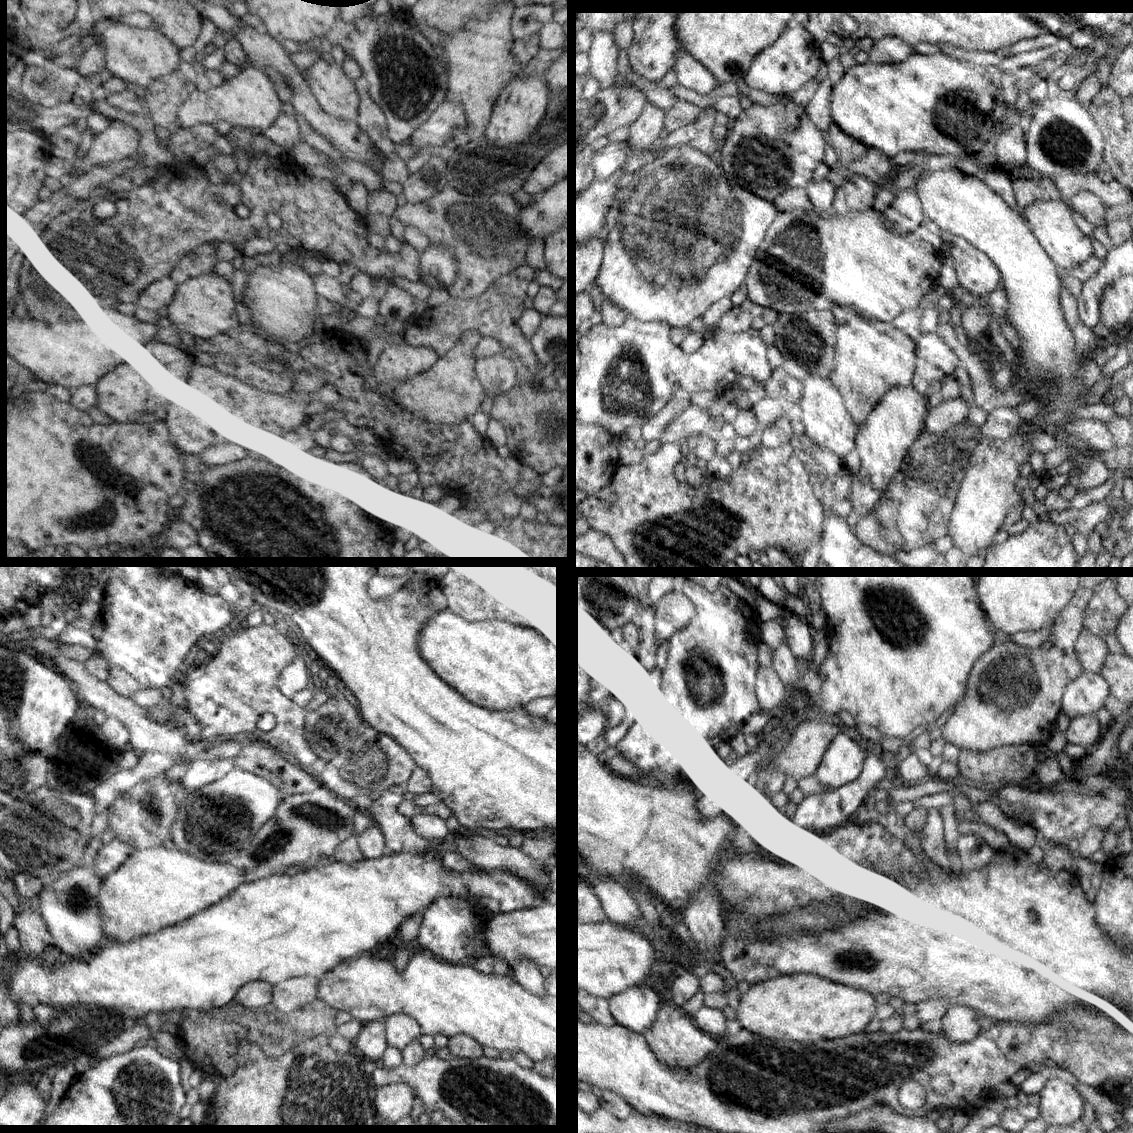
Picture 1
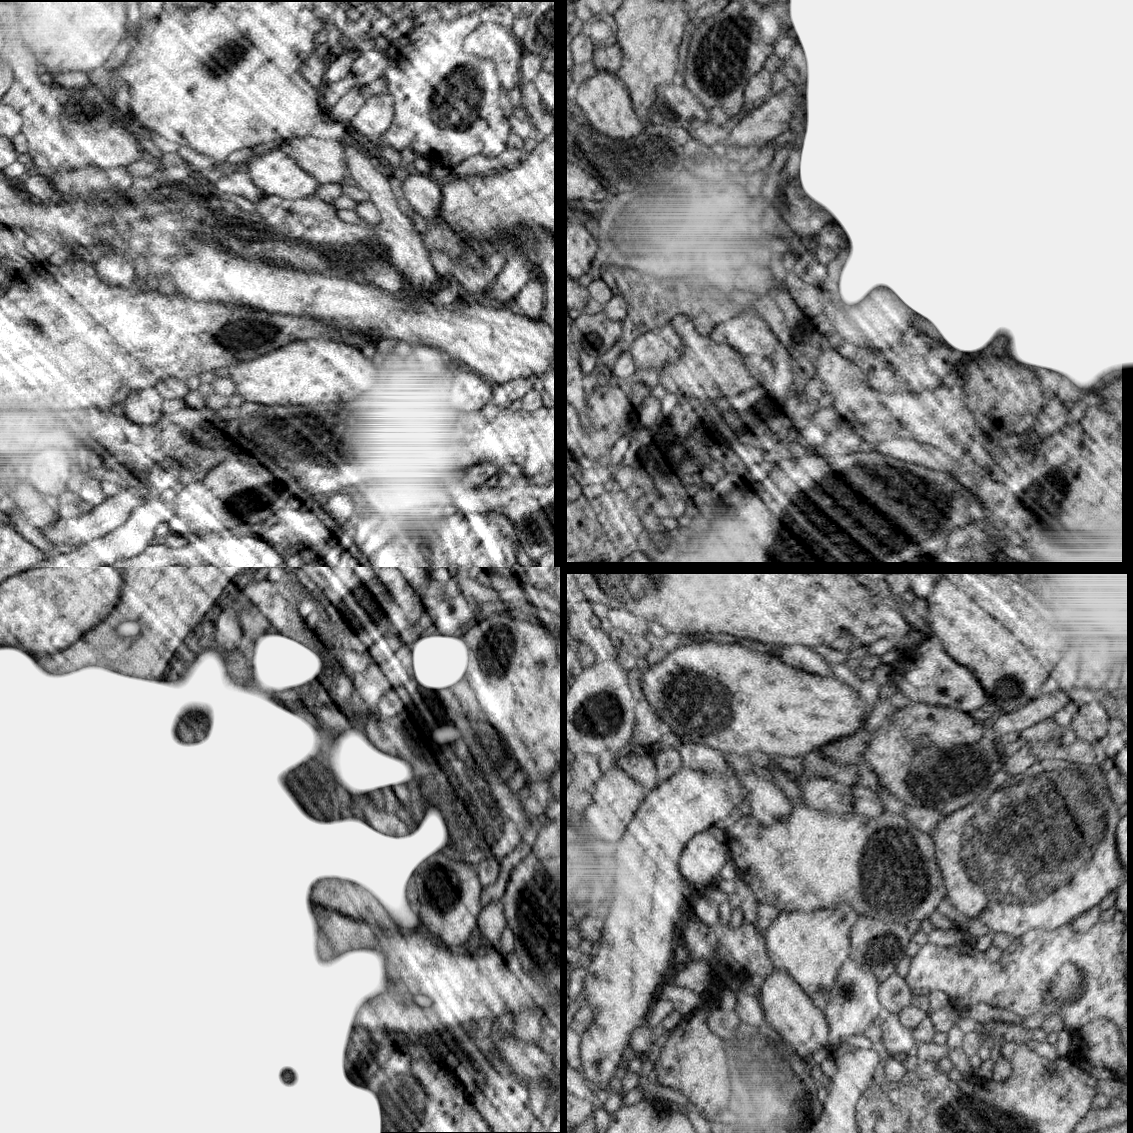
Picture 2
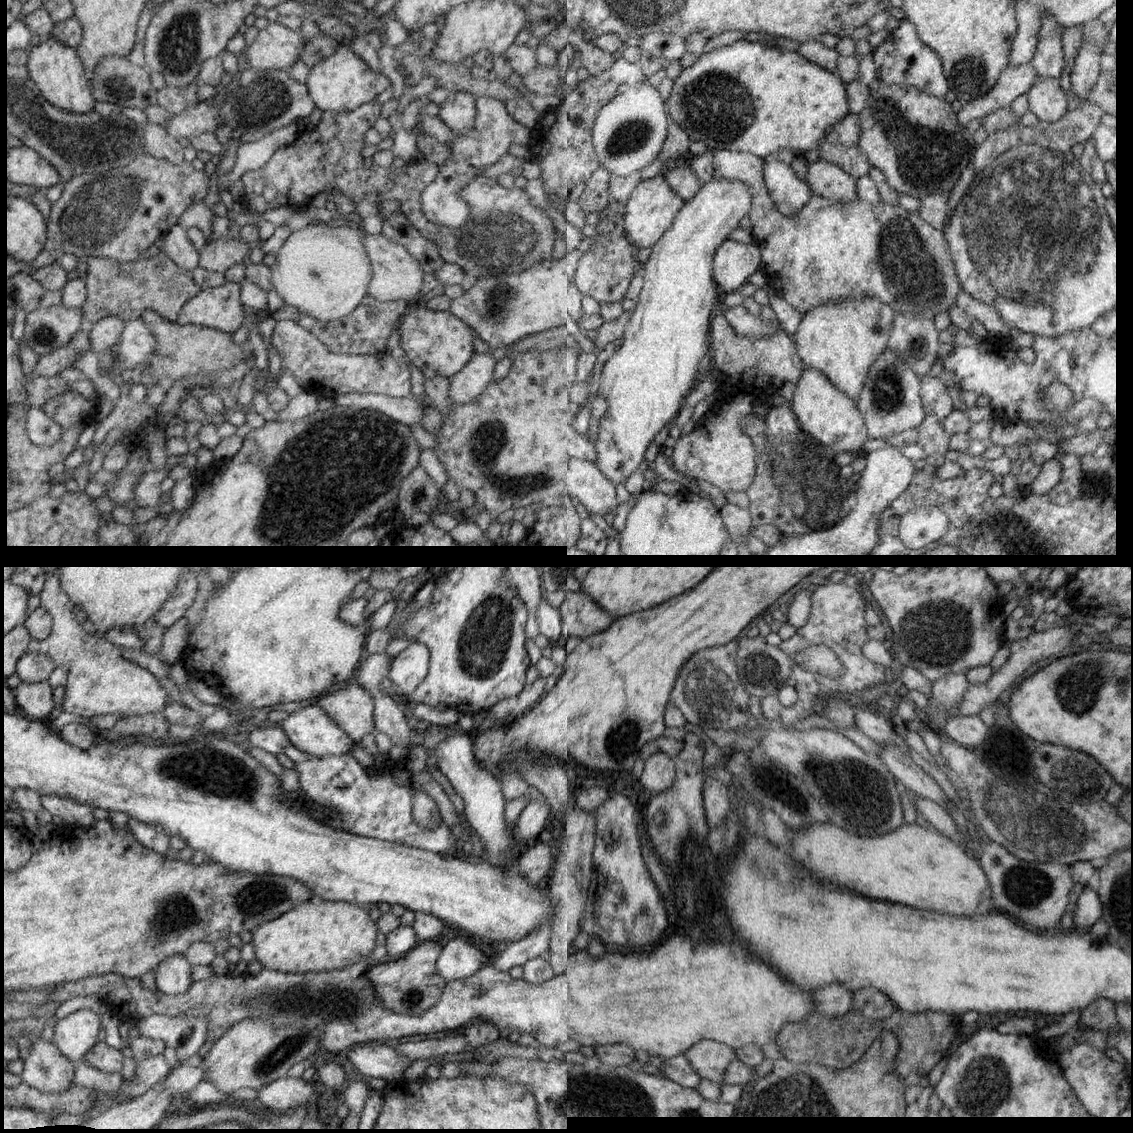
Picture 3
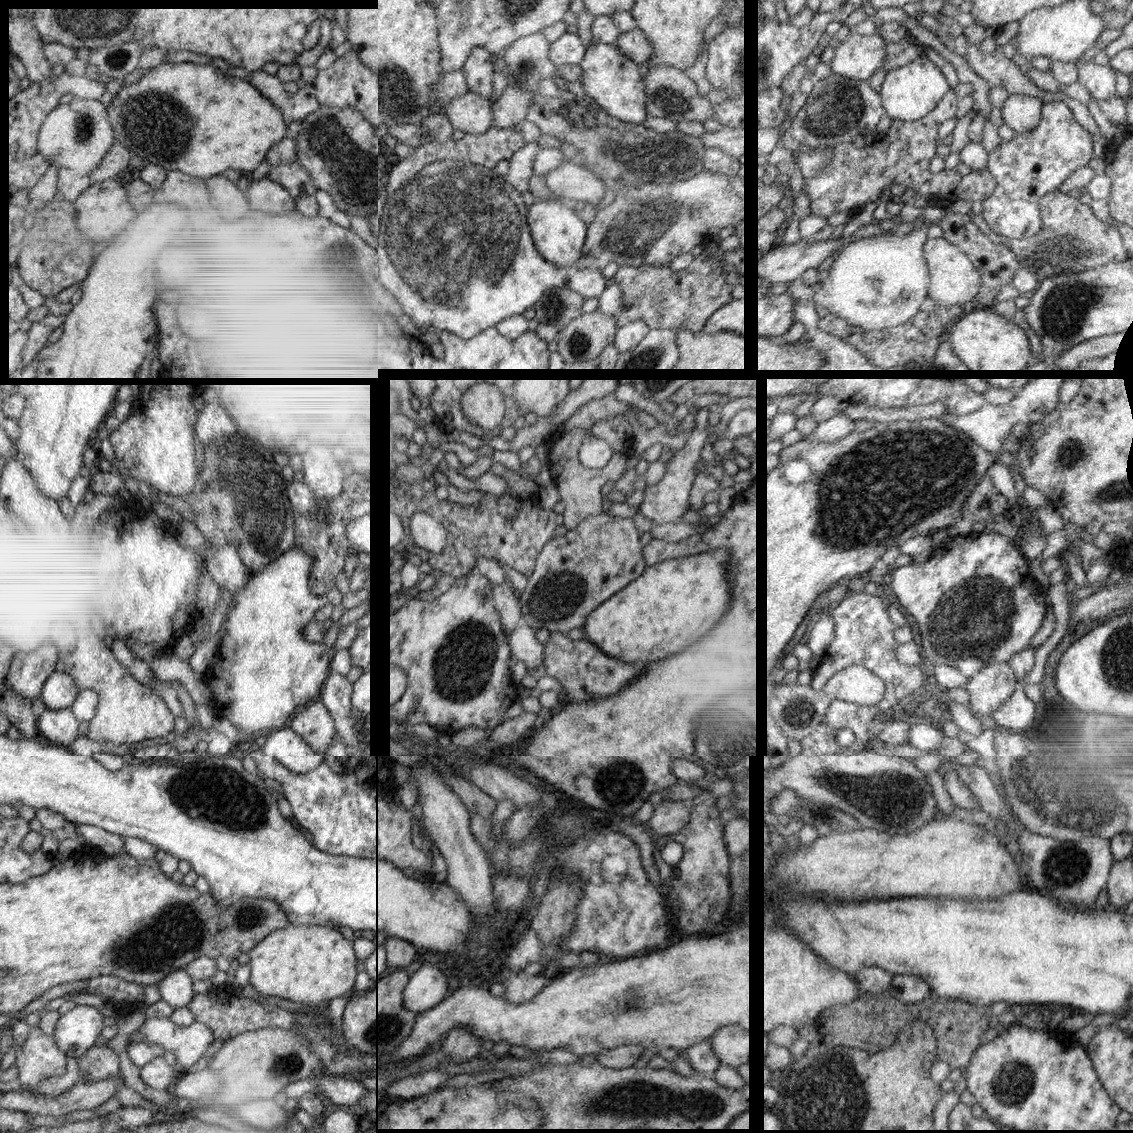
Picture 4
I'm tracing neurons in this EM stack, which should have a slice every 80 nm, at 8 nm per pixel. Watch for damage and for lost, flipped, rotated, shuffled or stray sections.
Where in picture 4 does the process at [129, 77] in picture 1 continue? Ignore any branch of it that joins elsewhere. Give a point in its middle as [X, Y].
[1065, 34]

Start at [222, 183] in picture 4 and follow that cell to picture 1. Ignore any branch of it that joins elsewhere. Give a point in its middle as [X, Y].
[905, 213]

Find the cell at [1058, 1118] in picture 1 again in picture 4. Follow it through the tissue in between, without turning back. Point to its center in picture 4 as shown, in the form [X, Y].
[77, 1031]

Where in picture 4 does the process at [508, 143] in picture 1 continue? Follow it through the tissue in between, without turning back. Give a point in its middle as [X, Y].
[610, 77]

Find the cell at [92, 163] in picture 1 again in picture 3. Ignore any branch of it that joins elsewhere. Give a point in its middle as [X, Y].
[459, 112]

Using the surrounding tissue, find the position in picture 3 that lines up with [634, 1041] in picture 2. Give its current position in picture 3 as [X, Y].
[655, 431]

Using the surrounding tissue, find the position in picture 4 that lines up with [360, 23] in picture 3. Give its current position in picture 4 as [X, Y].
[929, 30]

